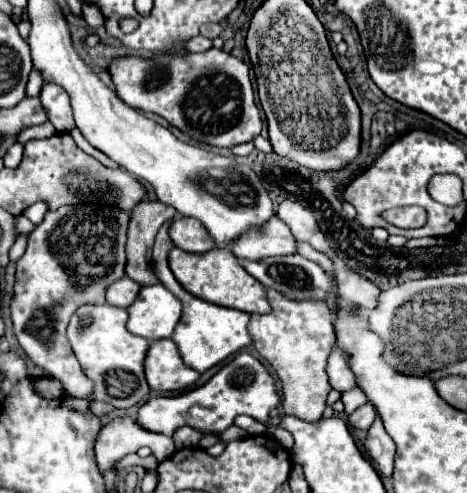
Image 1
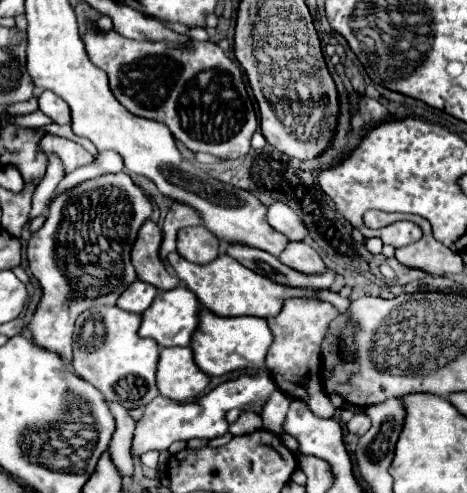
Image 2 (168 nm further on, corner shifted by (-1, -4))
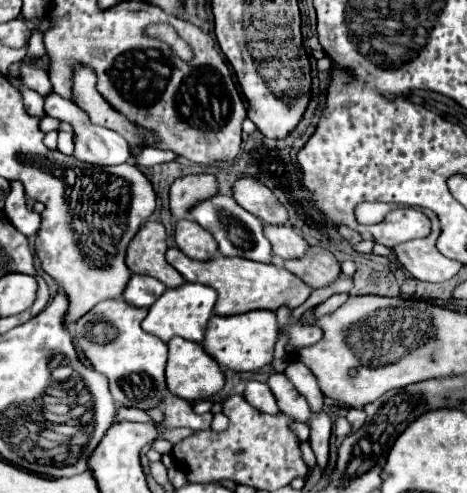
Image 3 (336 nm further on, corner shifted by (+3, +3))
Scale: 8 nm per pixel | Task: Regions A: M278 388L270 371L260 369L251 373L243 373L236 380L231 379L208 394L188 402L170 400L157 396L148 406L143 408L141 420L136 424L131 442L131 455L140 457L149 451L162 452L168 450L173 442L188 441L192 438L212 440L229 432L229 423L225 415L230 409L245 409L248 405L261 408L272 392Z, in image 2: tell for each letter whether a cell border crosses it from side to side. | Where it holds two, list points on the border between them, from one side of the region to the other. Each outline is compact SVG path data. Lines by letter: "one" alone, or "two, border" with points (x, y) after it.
A: one

